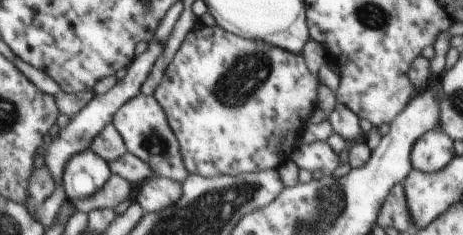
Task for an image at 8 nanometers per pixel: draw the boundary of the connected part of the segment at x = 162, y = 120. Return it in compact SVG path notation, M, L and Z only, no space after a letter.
M137 94L124 103L113 116L112 124L121 134L126 148L149 165L157 176L185 182L189 172L184 164L180 143L169 125L165 111L155 96Z

